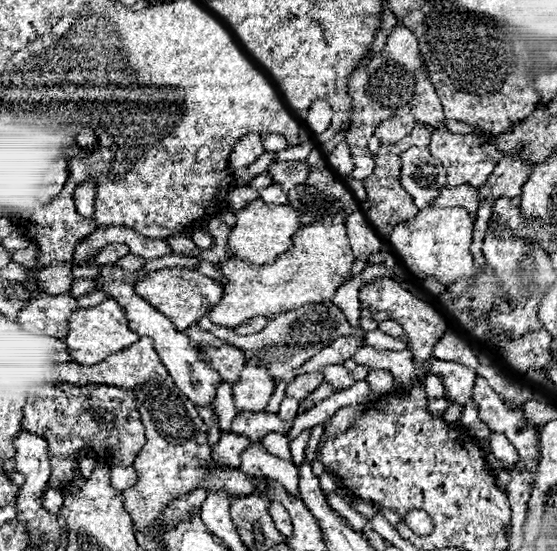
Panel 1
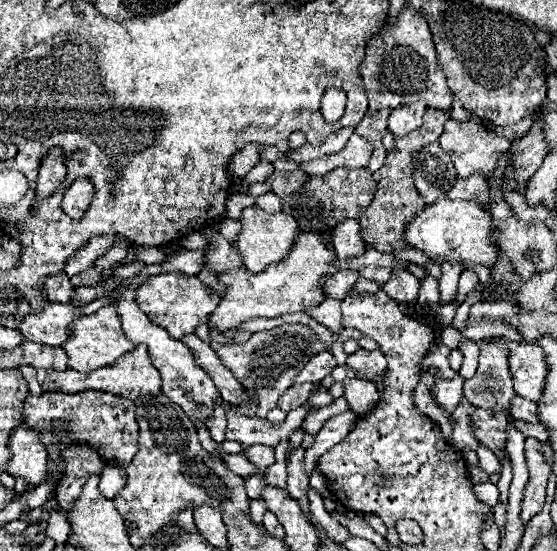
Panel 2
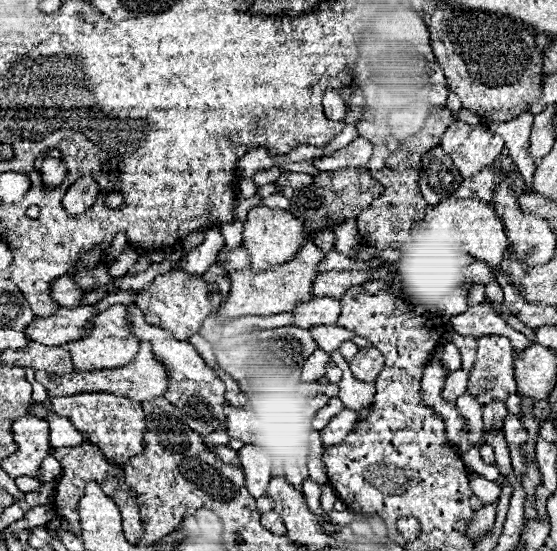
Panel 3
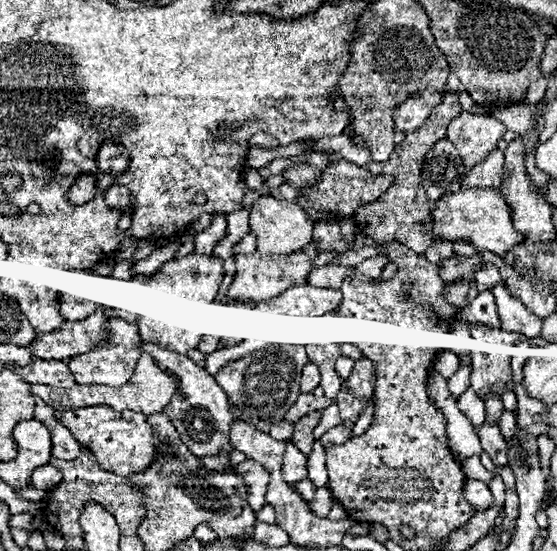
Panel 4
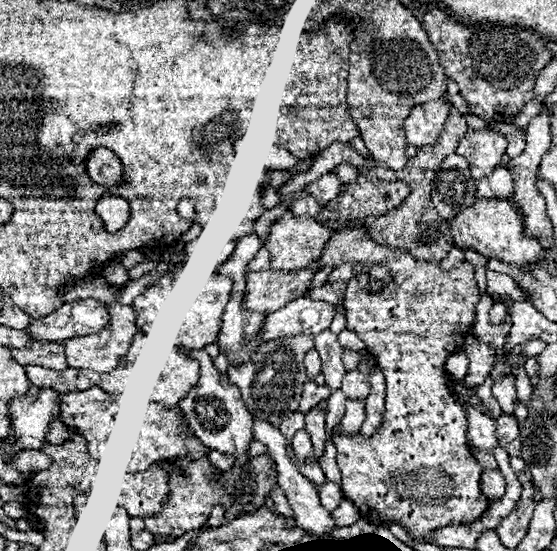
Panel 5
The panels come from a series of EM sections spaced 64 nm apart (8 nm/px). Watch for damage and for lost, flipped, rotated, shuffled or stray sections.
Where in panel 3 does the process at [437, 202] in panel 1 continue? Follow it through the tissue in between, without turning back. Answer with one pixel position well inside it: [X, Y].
[482, 186]

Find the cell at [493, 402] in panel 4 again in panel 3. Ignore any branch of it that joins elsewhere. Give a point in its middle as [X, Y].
[494, 414]

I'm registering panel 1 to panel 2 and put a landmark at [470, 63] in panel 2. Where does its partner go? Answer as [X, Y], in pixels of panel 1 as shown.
[458, 75]

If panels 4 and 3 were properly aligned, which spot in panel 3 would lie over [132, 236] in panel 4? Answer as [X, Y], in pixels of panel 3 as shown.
[130, 247]

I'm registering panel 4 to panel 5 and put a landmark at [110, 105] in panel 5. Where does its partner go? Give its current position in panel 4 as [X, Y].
[123, 98]

